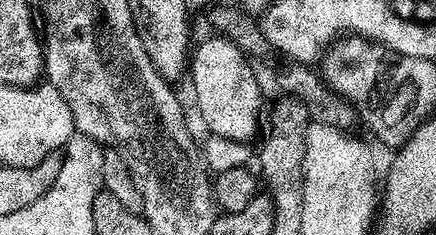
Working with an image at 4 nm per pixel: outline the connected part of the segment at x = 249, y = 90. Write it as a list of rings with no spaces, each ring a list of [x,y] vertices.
[[[213,34],[210,35],[210,40],[205,40],[202,42],[201,45],[194,47],[191,52],[191,63],[188,65],[187,68],[187,76],[188,79],[193,79],[193,96],[197,99],[197,108],[201,111],[201,120],[203,123],[206,124],[207,127],[210,129],[208,130],[214,136],[222,136],[223,138],[231,138],[232,140],[244,140],[246,142],[252,141],[252,136],[256,134],[258,135],[259,132],[259,124],[257,128],[257,119],[262,119],[263,116],[263,108],[261,112],[261,103],[263,103],[263,97],[261,95],[261,91],[259,90],[259,86],[255,82],[255,74],[251,70],[251,66],[245,60],[245,56],[243,55],[240,50],[234,46],[233,41],[226,40],[224,36],[220,34]]]

